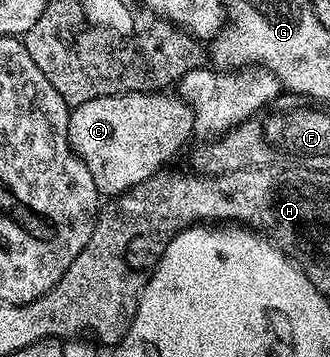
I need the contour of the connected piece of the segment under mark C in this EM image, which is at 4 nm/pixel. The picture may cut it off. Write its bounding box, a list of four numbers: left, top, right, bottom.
[69,93,195,197]

